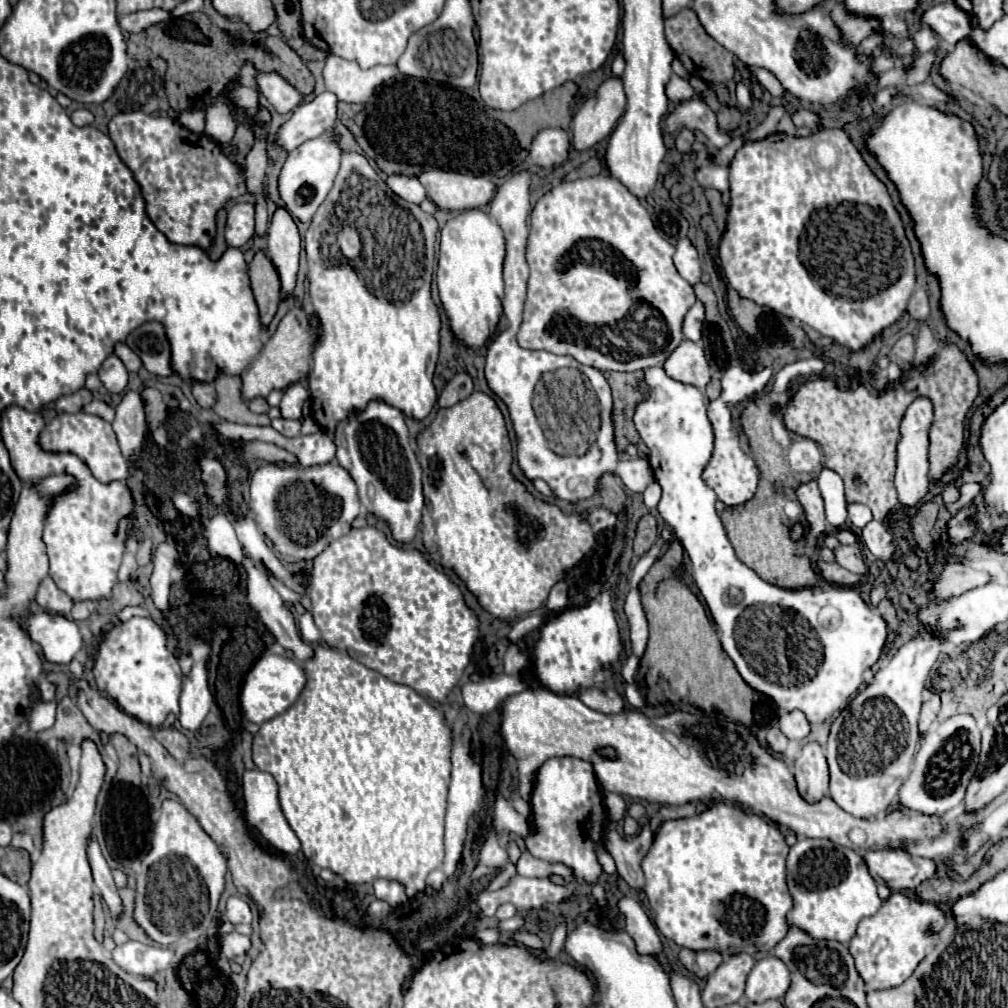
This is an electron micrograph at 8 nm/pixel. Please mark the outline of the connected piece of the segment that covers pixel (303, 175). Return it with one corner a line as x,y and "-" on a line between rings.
317,137
305,141
297,149
293,149
279,173
279,195
285,203
285,209
295,217
295,221
307,223
313,219
317,207
325,201
329,189
333,187
335,175
339,171
339,157
341,149
335,139
331,137

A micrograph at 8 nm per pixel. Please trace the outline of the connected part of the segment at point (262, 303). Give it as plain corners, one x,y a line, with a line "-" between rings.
261,251
255,253
249,265
249,279
251,279
251,291
255,297
255,303
259,307
261,329
267,331
279,305
279,277
265,253

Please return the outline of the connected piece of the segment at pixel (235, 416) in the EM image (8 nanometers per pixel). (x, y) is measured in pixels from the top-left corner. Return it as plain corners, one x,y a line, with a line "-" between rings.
227,375
227,391
217,397
217,405
213,405
215,413
225,421
245,423
245,425
269,425
267,415
253,413
247,403
241,399
241,379

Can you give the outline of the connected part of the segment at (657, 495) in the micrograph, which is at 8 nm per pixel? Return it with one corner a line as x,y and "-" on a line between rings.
653,481
653,483
645,489
643,497
645,497
645,507
647,507
649,511
653,511
653,509
657,507
659,499
661,499
661,487
659,487
659,483
657,483
657,481

